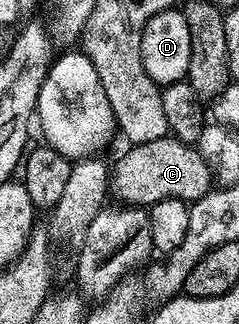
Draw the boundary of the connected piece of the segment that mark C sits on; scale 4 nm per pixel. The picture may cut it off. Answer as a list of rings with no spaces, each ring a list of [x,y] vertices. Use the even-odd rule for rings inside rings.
[[[166,137],[128,149],[130,151],[111,167],[111,191],[121,198],[118,200],[122,204],[148,209],[164,199],[192,201],[206,195],[214,186],[213,173],[196,146]]]

